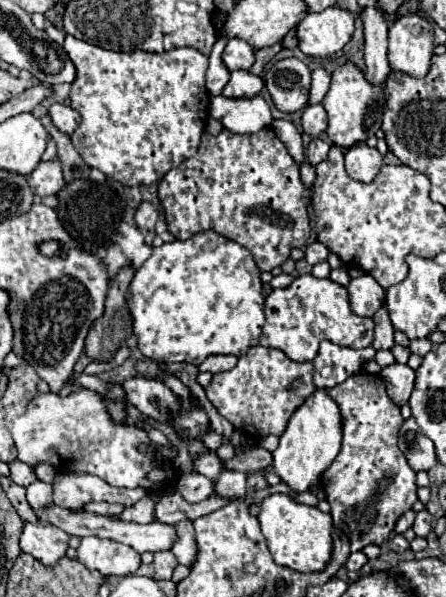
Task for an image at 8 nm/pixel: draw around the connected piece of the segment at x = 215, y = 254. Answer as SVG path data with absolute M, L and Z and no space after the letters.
M213 230L199 232L189 240L175 240L171 244L155 246L151 258L135 272L129 286L127 302L139 350L147 358L191 364L201 364L211 354L245 354L251 346L259 344L259 336L265 324L265 298L261 294L259 274L261 272L247 248Z

